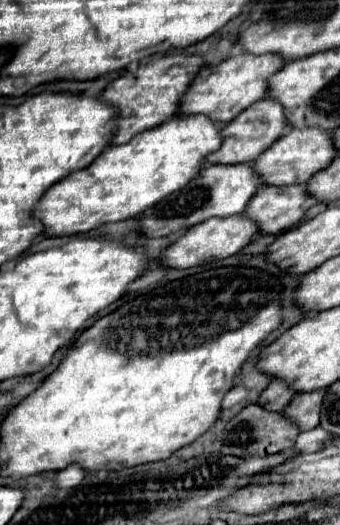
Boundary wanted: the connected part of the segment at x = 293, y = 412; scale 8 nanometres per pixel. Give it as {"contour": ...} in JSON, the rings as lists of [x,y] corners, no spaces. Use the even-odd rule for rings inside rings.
{"contour":[[[324,389],[312,391],[312,393],[298,393],[298,395],[294,395],[294,399],[284,409],[286,419],[292,419],[292,423],[300,431],[310,431],[310,429],[318,427],[320,425],[322,395],[324,395]]]}

